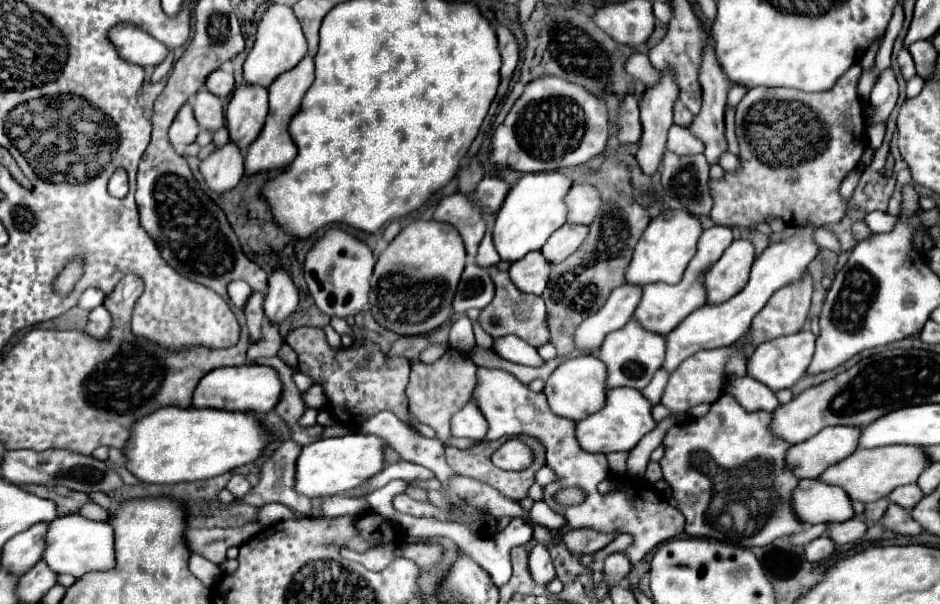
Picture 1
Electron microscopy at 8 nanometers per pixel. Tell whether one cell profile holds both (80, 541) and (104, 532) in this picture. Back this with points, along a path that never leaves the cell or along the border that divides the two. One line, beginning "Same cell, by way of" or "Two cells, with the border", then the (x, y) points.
Same cell, by way of (92, 539)

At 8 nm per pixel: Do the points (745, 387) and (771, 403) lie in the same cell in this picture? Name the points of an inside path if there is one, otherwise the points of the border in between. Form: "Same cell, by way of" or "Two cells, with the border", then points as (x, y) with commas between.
Same cell, by way of (759, 391)

